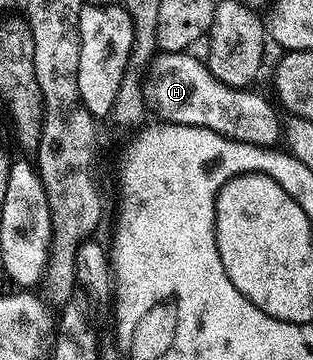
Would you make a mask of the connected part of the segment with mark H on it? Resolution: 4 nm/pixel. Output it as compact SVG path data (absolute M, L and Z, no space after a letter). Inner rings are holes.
M192 52L163 53L149 62L143 81L145 103L158 113L162 122L170 125L190 125L215 131L232 141L273 147L282 140L283 121L277 118L278 108L265 97L248 88L233 88L217 81L209 66Z

